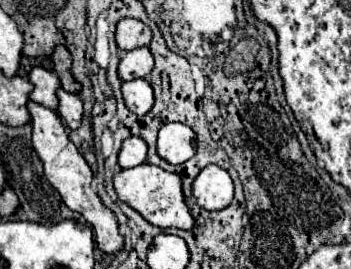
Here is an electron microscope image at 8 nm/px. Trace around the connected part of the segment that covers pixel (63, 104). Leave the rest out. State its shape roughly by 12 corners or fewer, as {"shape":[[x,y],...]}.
{"shape":[[59,89],[57,113],[69,129],[79,129],[83,101]]}

